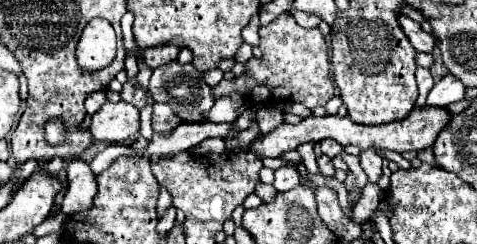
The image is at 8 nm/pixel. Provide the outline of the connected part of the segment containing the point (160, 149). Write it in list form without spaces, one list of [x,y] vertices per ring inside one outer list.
[[[203,122],[203,124],[179,124],[169,136],[159,136],[155,134],[153,140],[145,140],[145,138],[137,138],[137,142],[131,144],[131,148],[141,156],[143,152],[149,150],[151,156],[161,154],[165,156],[173,156],[179,152],[185,152],[197,144],[201,144],[207,138],[219,136],[219,138],[227,138],[233,136],[231,132],[233,124],[215,124],[215,122]]]

